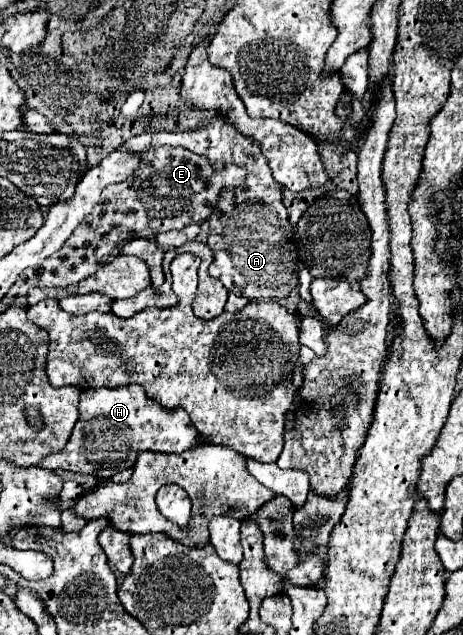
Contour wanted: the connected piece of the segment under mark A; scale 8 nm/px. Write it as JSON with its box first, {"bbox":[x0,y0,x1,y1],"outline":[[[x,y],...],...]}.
{"bbox":[151,116,299,312],"outline":[[[217,116],[213,118],[207,126],[197,128],[195,132],[179,132],[179,134],[171,134],[171,132],[157,132],[151,134],[151,144],[153,146],[161,146],[161,144],[171,144],[171,146],[183,146],[203,158],[207,158],[213,166],[213,170],[223,170],[223,166],[227,162],[235,162],[235,166],[243,166],[243,170],[247,170],[247,180],[243,186],[237,186],[235,190],[223,190],[223,194],[219,194],[219,202],[215,206],[215,210],[209,216],[209,238],[207,244],[213,250],[213,262],[209,266],[209,274],[217,280],[223,282],[223,286],[239,296],[249,298],[249,302],[279,302],[281,306],[285,306],[287,310],[295,312],[295,306],[299,300],[295,300],[293,292],[299,286],[299,264],[297,264],[297,250],[295,250],[295,232],[289,224],[289,216],[287,210],[281,202],[281,192],[283,188],[273,180],[271,170],[265,162],[265,158],[261,156],[261,150],[255,142],[251,142],[251,138],[243,136],[239,130],[235,130],[225,118]]]}

